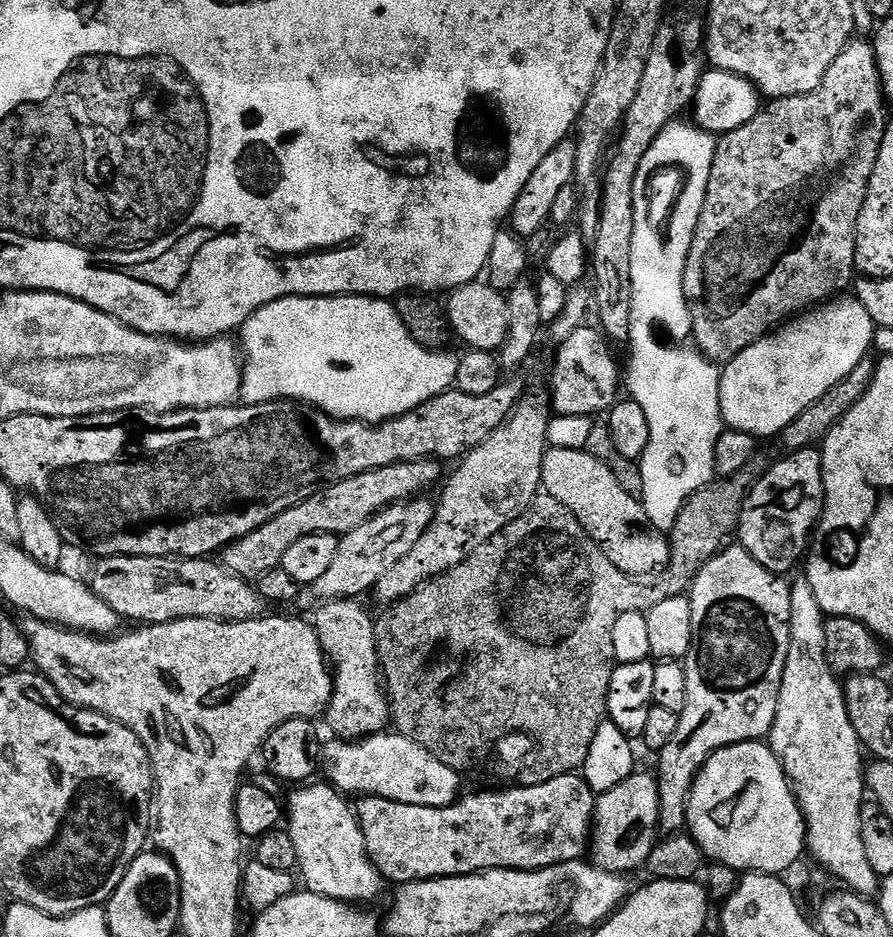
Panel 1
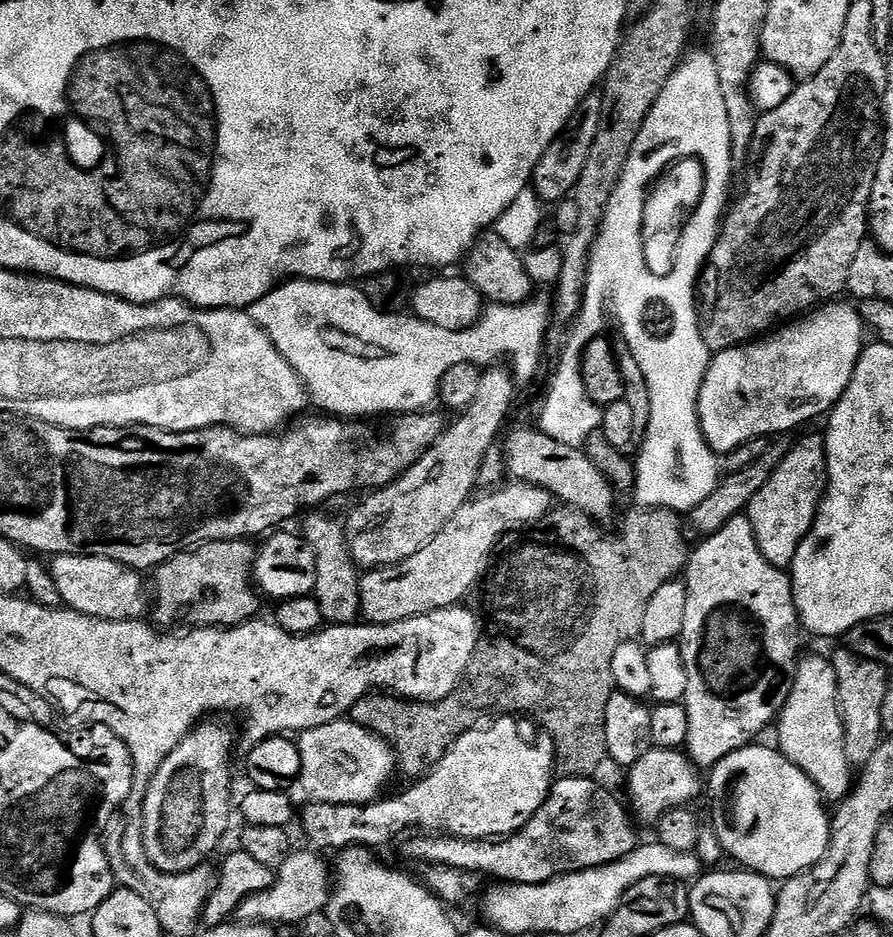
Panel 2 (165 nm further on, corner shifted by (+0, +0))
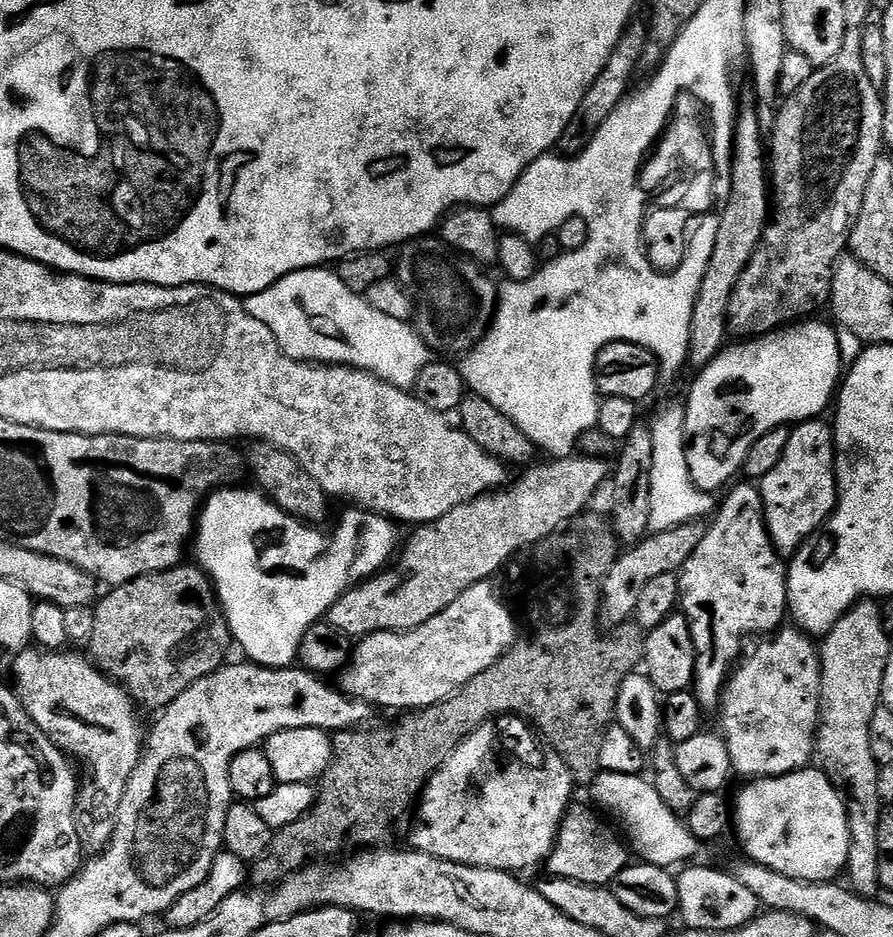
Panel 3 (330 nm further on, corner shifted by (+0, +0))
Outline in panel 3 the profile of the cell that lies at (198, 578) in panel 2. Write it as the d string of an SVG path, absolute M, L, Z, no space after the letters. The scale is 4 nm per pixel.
M184 562L165 572L151 572L142 578L115 585L105 591L108 592L105 596L103 593L99 597L91 613L92 637L88 640L87 655L109 680L115 680L126 689L141 709L167 708L191 684L224 667L229 659L228 647L234 644L228 620L220 608L220 600L208 573L199 566L189 564Z

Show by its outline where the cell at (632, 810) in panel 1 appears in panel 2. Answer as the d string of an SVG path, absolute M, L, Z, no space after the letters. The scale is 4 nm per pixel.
M651 747L638 762L634 762L628 776L628 792L632 795L630 808L641 825L655 825L657 820L675 808L691 805L692 799L702 792L702 776L695 764L680 750L662 750Z

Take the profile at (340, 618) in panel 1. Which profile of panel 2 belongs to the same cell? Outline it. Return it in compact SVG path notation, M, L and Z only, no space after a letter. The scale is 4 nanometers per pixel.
M312 510L307 513L308 517L304 520L302 535L304 540L314 550L314 595L318 602L318 610L322 610L325 621L329 625L333 624L355 624L361 619L360 614L360 578L361 569L357 568L352 551L348 545L348 530L343 523L340 524L332 516L320 512L324 510Z

